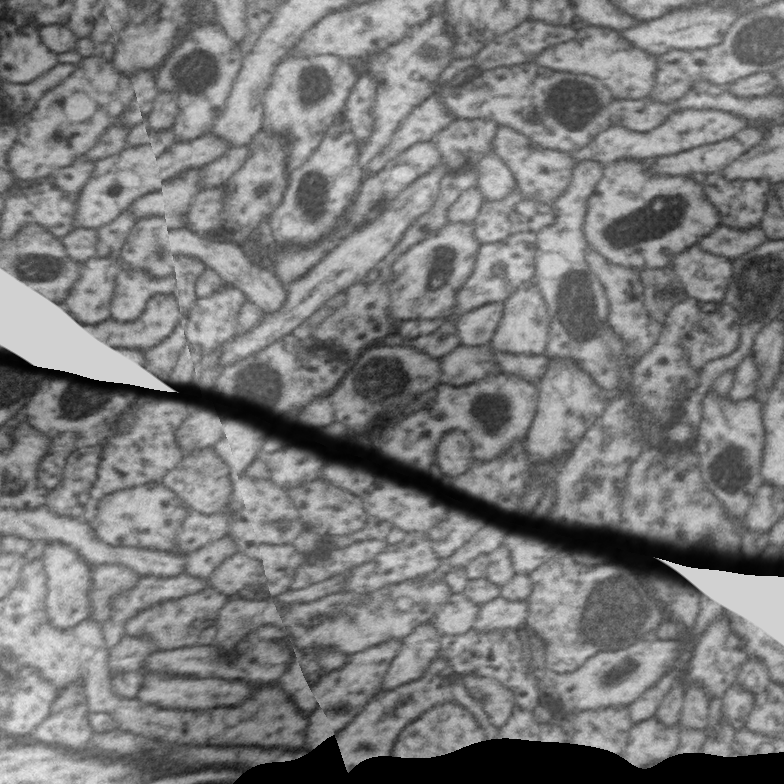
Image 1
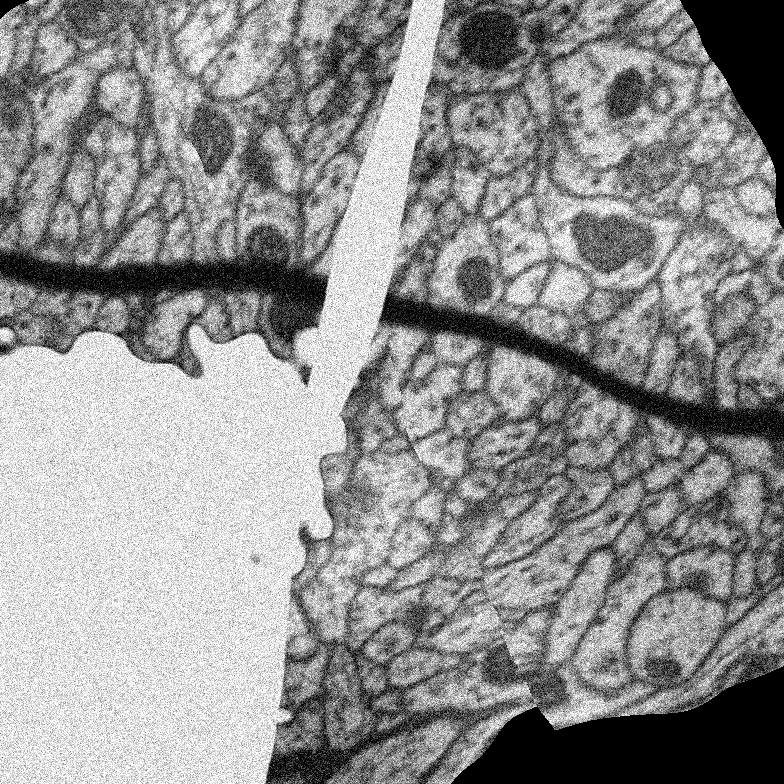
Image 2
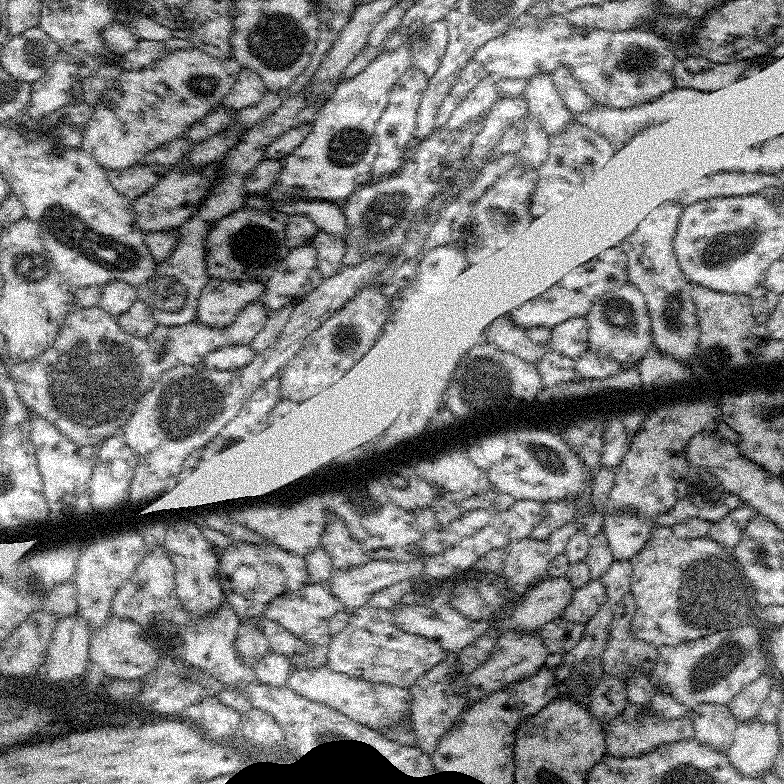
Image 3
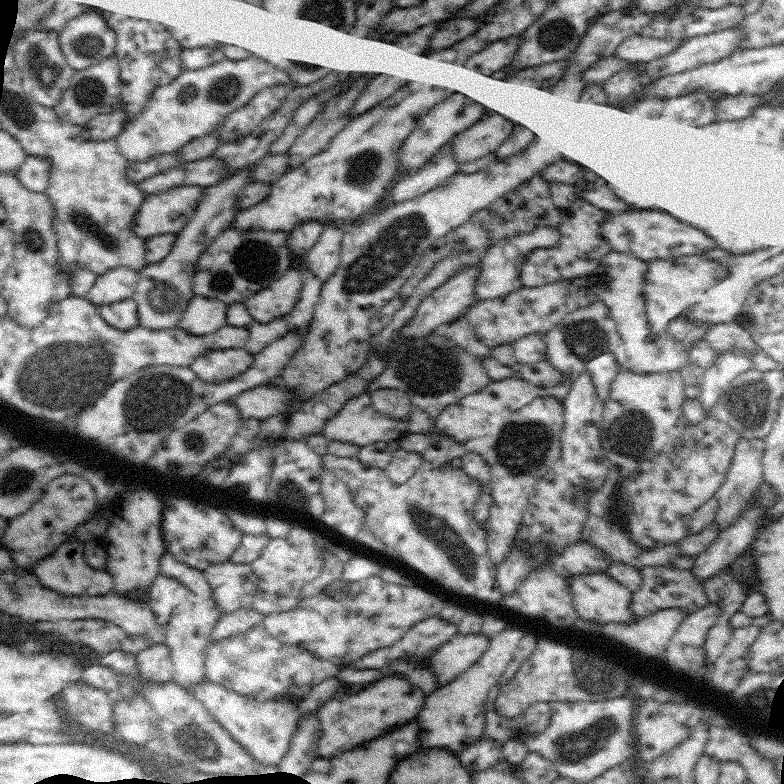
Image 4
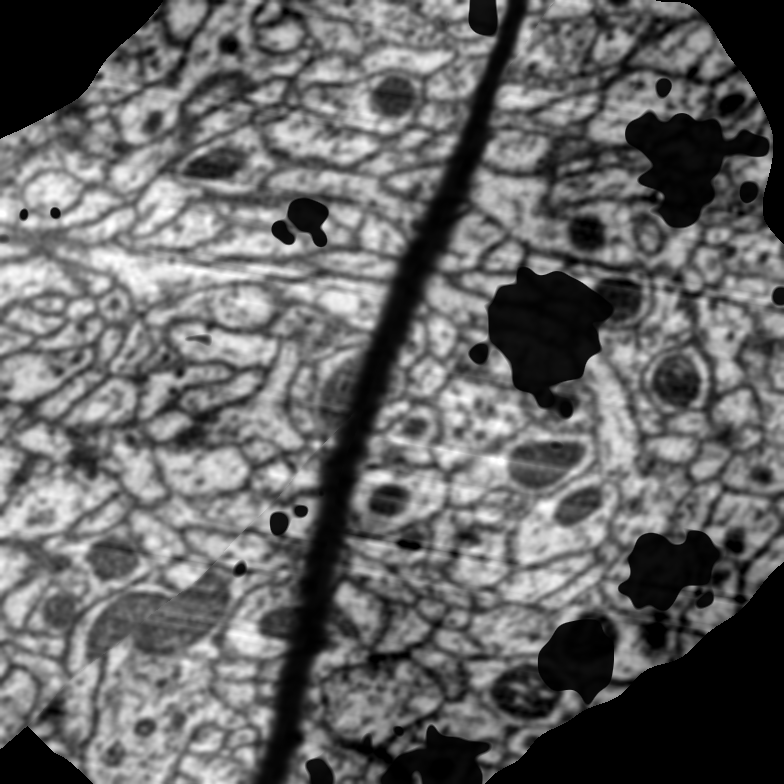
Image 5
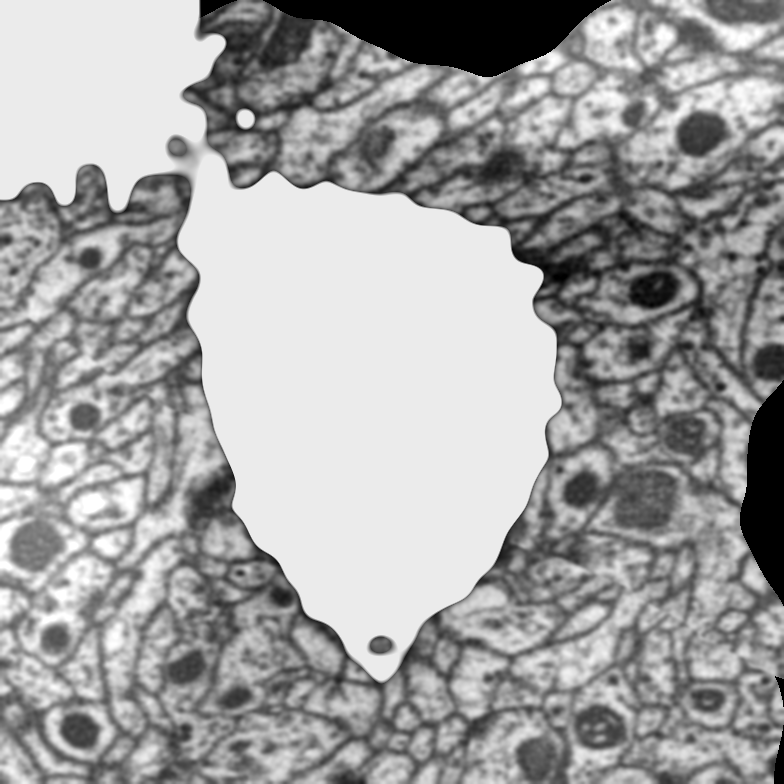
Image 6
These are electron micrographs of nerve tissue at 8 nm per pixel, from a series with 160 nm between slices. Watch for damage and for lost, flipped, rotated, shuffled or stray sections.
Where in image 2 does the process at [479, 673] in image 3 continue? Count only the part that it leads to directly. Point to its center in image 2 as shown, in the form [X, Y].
[630, 541]

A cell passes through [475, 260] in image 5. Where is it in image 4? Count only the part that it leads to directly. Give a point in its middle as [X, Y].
[214, 366]

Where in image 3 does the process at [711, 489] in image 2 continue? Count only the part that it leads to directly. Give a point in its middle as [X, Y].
[587, 601]

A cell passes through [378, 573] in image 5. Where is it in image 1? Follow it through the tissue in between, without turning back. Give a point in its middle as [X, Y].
[496, 414]

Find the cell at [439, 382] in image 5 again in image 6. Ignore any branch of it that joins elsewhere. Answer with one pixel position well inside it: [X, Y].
[252, 575]

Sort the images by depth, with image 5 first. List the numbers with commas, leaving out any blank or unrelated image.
5, 6, 4, 3, 1, 2

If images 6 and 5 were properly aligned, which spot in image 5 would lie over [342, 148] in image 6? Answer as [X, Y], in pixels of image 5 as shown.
[81, 173]

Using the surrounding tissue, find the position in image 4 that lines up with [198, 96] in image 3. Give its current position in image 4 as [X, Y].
[230, 102]

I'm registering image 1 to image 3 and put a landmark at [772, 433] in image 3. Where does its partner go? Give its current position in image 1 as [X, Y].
[668, 530]

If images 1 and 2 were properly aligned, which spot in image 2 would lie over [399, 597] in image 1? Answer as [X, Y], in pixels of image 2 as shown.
[579, 535]

